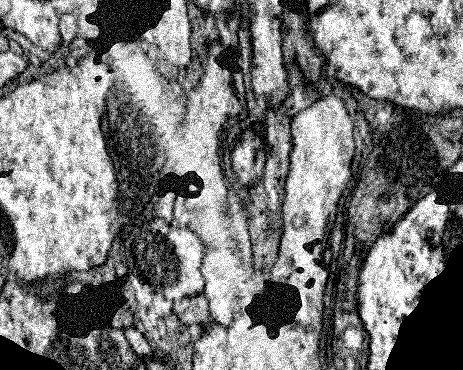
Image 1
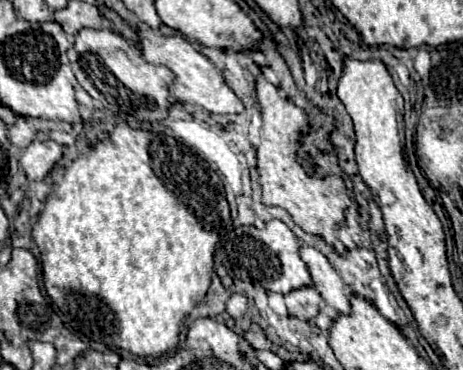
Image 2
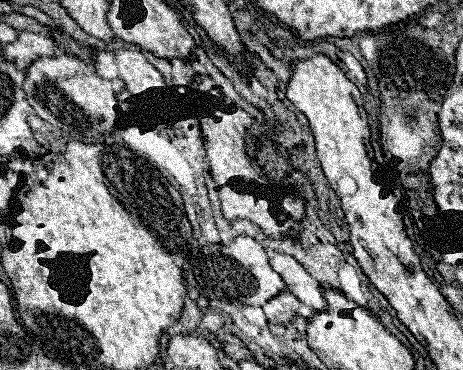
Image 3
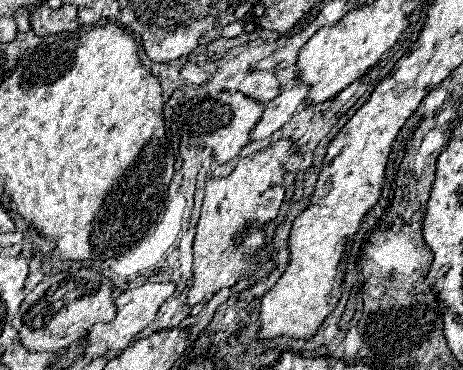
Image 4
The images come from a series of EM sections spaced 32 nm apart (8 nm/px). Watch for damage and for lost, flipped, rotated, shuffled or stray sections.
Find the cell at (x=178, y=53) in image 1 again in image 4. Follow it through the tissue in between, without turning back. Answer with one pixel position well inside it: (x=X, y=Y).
(x=138, y=307)

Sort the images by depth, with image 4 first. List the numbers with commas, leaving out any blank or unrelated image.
4, 2, 3, 1

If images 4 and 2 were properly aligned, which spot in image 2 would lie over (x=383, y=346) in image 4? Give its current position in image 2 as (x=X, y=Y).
(x=453, y=62)

